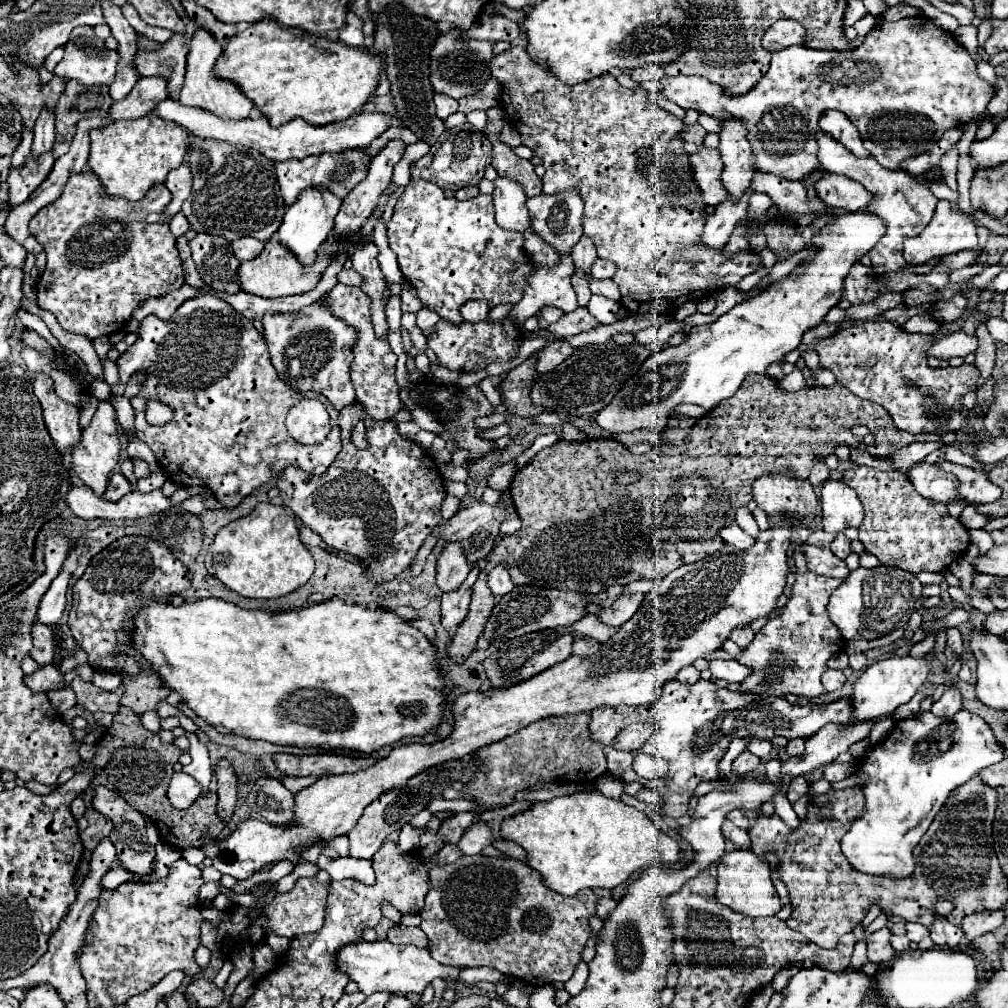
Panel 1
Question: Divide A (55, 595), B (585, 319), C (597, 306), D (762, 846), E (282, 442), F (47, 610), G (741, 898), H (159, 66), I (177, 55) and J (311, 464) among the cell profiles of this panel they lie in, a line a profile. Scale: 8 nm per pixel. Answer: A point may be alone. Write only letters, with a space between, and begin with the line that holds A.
A F
B
C
D
E J
G
H I

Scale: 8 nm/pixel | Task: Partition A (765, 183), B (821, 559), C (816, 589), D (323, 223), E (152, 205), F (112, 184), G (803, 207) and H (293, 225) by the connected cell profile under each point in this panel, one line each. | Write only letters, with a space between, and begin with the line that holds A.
A G
B
C
D H
E
F

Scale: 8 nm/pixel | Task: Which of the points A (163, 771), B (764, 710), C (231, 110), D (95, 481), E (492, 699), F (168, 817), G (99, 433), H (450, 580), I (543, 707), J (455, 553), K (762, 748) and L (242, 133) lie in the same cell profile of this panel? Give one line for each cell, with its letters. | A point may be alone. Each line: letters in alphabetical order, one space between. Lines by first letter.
A F
B
C
D G
E I
H J
K
L

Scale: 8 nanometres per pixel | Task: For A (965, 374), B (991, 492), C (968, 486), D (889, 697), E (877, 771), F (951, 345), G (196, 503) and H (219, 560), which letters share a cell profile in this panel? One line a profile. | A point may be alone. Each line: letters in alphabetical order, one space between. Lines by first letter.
A
B C
D
E
F
G
H

